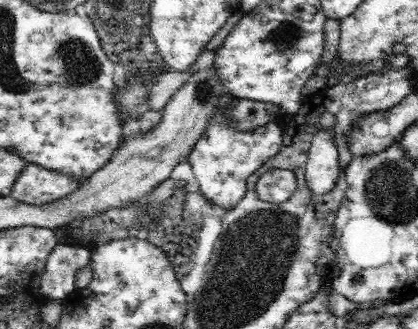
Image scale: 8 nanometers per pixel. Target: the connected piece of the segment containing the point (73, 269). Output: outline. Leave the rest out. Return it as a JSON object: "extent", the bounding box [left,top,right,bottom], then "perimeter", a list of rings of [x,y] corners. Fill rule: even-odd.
{"extent":[40,242,91,300],"perimeter":[[[58,242],[56,247],[54,247],[54,251],[48,255],[44,273],[40,277],[42,294],[52,300],[66,300],[69,295],[72,295],[73,290],[76,289],[74,281],[76,281],[78,269],[84,269],[88,263],[91,263],[91,247]]]}

